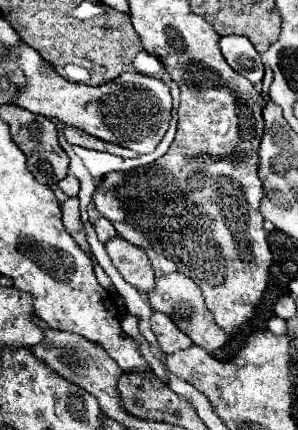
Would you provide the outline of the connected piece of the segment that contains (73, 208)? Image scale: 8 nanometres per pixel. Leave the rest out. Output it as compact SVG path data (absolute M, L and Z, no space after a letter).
M75 197L75 199L67 199L67 201L61 205L61 209L63 209L65 227L69 229L69 233L73 235L73 239L79 243L79 247L81 247L91 259L95 259L95 257L91 255L91 251L89 251L89 245L87 245L87 239L85 239L85 229L83 229L83 223L81 223L81 219L79 219L79 199L77 199L77 197Z

